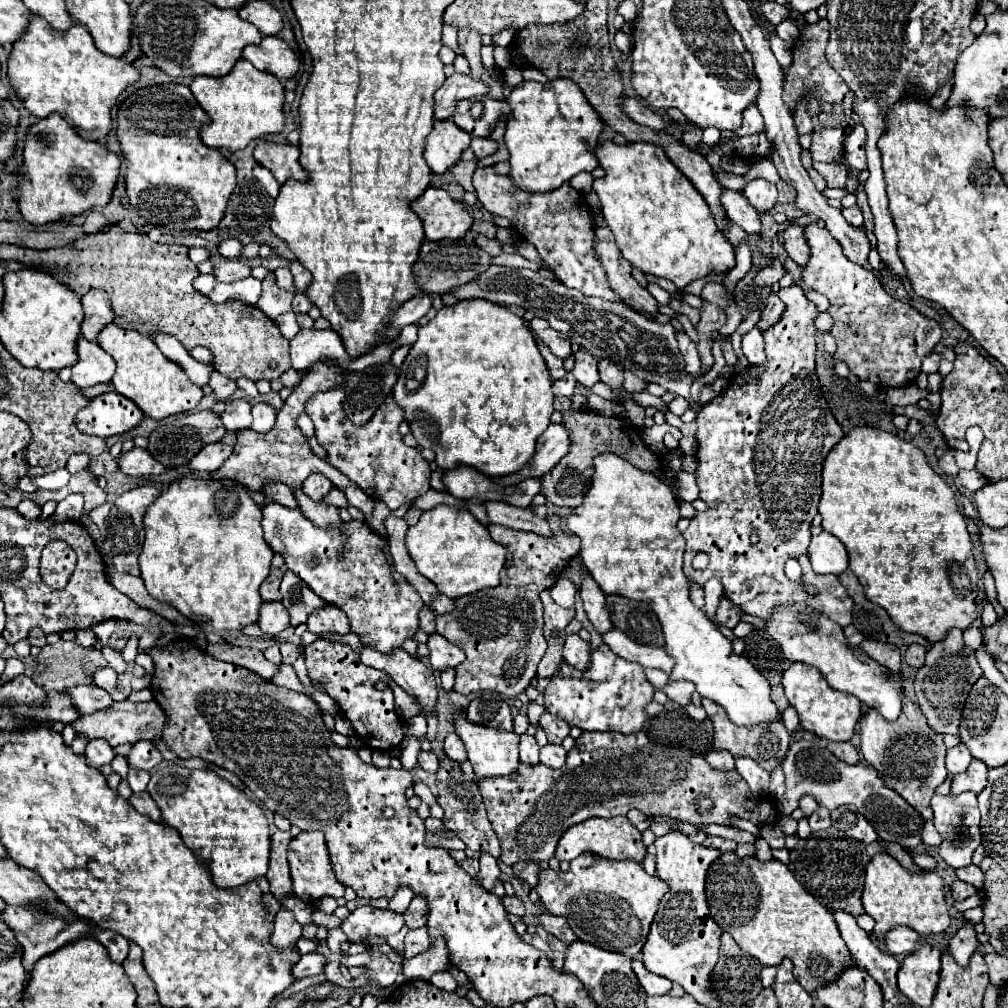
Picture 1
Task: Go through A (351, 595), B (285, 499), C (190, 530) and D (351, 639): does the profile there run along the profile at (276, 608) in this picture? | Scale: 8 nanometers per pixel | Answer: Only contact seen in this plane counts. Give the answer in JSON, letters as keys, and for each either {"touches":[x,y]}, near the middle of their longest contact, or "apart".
{"A":"apart","B":"apart","C":{"touches":[258,612]},"D":"apart"}

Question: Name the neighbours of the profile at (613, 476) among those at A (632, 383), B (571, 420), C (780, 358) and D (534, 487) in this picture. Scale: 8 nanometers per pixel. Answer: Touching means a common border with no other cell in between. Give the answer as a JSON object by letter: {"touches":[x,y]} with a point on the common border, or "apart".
{"A":"apart","B":{"touches":[619,457]},"C":{"touches":[682,558]},"D":"apart"}

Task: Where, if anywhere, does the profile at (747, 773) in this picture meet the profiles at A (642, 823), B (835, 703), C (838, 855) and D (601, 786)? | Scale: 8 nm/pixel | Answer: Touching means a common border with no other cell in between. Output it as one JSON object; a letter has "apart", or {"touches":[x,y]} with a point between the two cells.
{"A":"apart","B":"apart","C":"apart","D":{"touches":[748,785]}}

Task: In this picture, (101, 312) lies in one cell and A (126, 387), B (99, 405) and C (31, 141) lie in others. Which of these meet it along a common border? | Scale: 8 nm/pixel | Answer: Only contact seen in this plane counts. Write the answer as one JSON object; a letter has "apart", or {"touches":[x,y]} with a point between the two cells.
{"A":{"touches":[102,329]},"B":"apart","C":"apart"}

